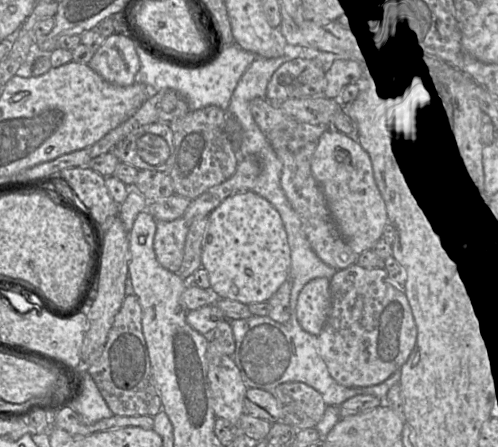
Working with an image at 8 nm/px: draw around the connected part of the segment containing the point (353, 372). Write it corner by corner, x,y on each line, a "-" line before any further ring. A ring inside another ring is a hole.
354,263
331,278
332,305
319,337
319,354
330,375
346,387
381,384
406,363
417,344
418,328
404,290
393,284
385,268
364,268

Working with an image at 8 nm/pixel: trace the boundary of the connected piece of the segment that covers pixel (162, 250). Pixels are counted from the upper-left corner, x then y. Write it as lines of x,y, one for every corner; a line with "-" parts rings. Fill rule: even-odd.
182,217
173,221
157,221
154,251
158,262
177,273
181,267
189,223

